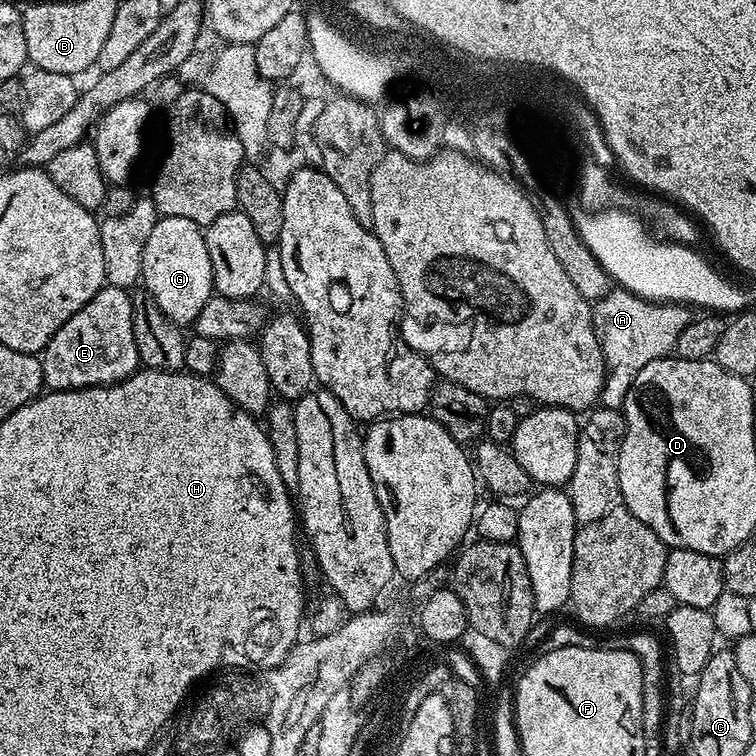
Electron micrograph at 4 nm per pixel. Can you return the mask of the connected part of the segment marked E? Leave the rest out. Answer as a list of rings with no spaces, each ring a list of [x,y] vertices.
[[[105,286],[50,338],[40,356],[40,365],[45,385],[53,392],[65,392],[71,388],[97,388],[100,384],[117,384],[128,376],[133,376],[141,367],[138,346],[134,342],[134,322],[132,321],[132,298],[125,289]]]

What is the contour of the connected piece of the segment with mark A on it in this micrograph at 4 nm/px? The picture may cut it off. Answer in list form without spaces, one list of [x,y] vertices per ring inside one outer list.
[[[613,290],[595,301],[592,321],[606,365],[604,389],[599,398],[603,407],[623,409],[626,394],[634,378],[638,378],[638,370],[642,370],[646,362],[654,362],[675,349],[678,334],[682,334],[688,325],[688,312],[689,309],[681,303],[647,300],[625,290]]]

